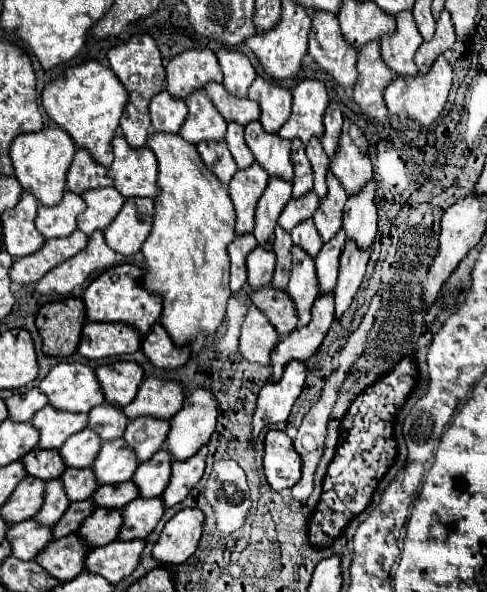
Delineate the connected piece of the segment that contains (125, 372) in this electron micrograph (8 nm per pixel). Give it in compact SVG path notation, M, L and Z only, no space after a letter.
M133 361L101 365L95 373L105 395L105 401L115 407L129 405L143 381L143 369Z

